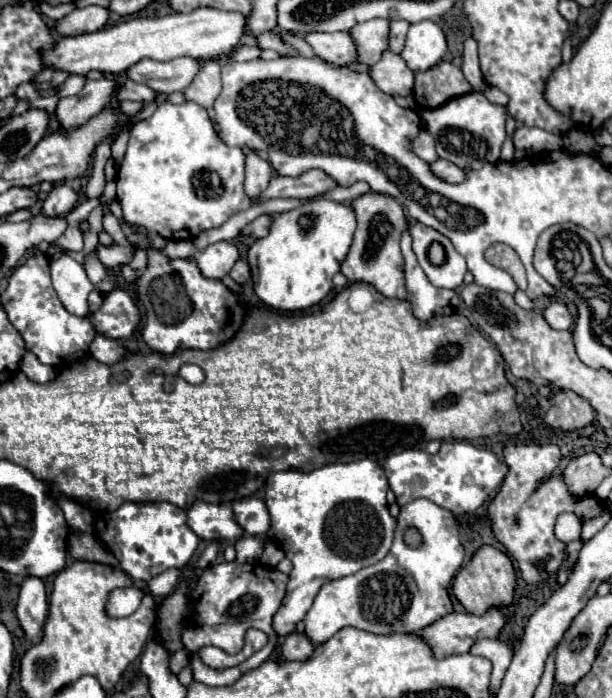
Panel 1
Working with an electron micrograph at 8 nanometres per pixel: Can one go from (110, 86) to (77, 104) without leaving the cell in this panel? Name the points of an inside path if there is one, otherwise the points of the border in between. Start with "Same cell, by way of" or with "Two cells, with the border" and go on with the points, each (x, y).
Same cell, by way of (93, 100)

